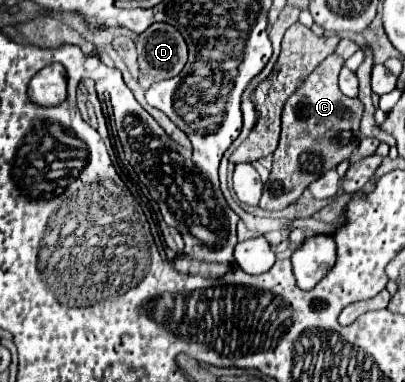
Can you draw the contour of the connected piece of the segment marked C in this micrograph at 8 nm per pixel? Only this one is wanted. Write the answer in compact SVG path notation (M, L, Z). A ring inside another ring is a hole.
M332 53L328 55L304 81L304 87L286 101L282 111L282 135L280 145L274 151L274 167L268 181L264 183L264 193L260 207L266 211L282 211L294 203L302 191L316 181L320 175L342 163L360 143L360 99L350 99L338 89L338 73L344 61Z

